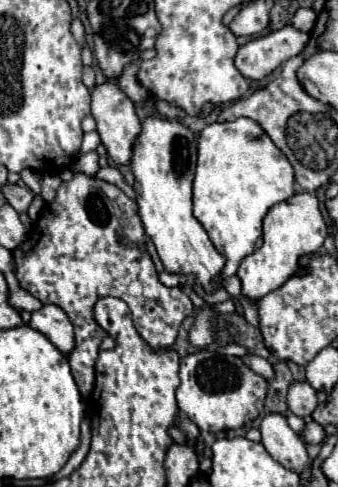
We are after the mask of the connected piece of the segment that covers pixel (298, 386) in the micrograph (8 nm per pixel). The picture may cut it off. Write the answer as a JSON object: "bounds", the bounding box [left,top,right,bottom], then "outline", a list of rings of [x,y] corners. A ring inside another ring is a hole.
{"bounds":[286,381,318,417],"outline":[[[294,381],[294,383],[290,383],[290,387],[288,387],[286,403],[288,403],[288,409],[290,409],[294,415],[298,415],[298,417],[312,415],[312,411],[314,411],[316,405],[318,405],[316,391],[314,391],[312,385],[306,383],[306,381]]]}

